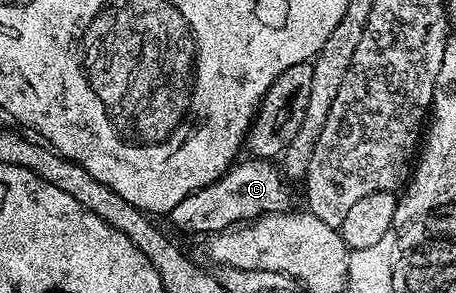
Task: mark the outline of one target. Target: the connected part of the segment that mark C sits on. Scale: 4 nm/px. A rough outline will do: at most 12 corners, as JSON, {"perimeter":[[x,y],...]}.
{"perimeter":[[271,160],[236,161],[165,218],[210,236],[290,207]]}

